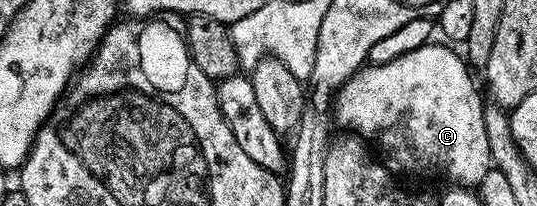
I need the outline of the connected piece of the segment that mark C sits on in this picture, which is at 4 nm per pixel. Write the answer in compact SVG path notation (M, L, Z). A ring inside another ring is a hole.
M427 44L416 48L412 52L404 52L404 56L396 56L396 60L388 60L388 64L380 64L375 66L367 64L353 74L342 87L338 89L332 103L332 118L335 123L342 125L341 129L346 132L353 132L359 138L367 143L378 145L377 153L380 155L380 161L387 170L391 172L399 172L403 170L406 174L443 174L447 178L447 183L455 186L465 186L467 188L478 188L481 181L484 180L485 174L491 170L492 163L490 160L490 149L488 148L488 128L486 127L486 106L482 98L478 95L478 90L474 87L474 80L470 76L471 67L464 61L463 55L458 54L457 49L451 48L449 45L434 46L435 44Z

